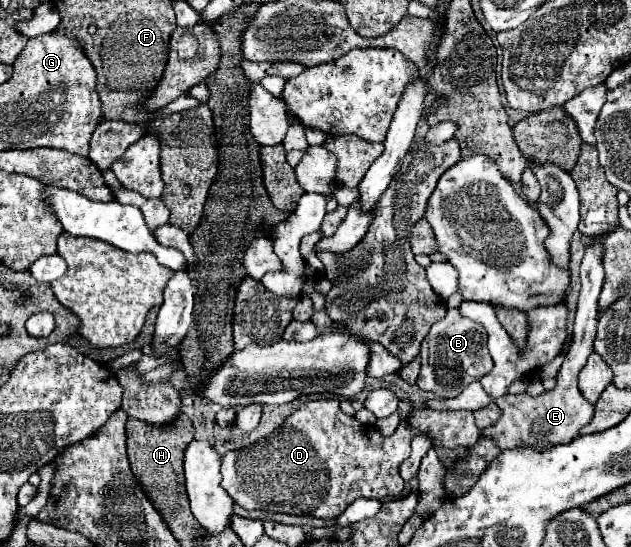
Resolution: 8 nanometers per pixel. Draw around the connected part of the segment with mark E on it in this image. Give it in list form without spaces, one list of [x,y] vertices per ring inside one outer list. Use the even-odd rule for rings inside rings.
[[[599,235],[595,237],[591,245],[585,247],[585,257],[581,263],[581,295],[579,295],[579,305],[577,305],[577,315],[575,315],[575,325],[573,325],[571,347],[557,373],[555,389],[545,391],[539,397],[521,393],[521,395],[507,395],[495,401],[501,409],[501,417],[493,427],[483,429],[481,437],[493,439],[501,451],[521,449],[521,447],[545,451],[555,445],[565,445],[573,441],[579,435],[581,427],[589,425],[593,419],[593,405],[585,403],[583,395],[579,393],[577,375],[587,363],[587,357],[593,353],[593,339],[595,339],[595,327],[597,327],[597,299],[599,299],[603,279],[605,279],[605,271],[601,267],[601,255],[605,251],[605,247],[601,247],[601,239],[605,237],[609,235]]]

